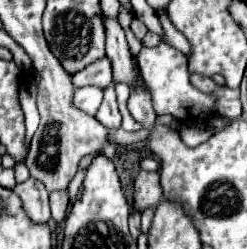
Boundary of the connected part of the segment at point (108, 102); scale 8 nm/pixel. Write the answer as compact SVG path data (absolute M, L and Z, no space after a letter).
M112 82L104 90L102 106L96 112L98 122L102 122L106 128L120 128L120 112L118 112L118 104L116 104L116 90L114 90L114 86L116 86L116 82Z

